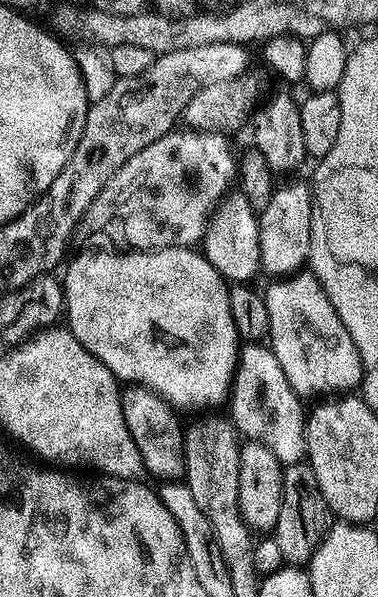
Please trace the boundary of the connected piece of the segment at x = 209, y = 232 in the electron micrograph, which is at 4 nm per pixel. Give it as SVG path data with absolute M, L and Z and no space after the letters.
M240 190L229 191L216 205L204 230L202 255L225 281L252 282L256 275L261 275L260 221Z

